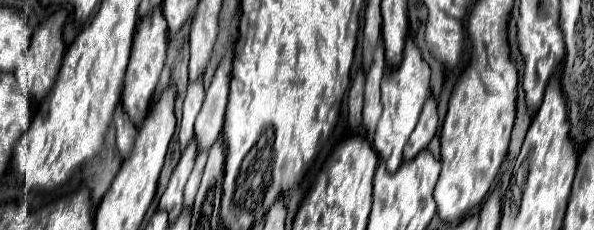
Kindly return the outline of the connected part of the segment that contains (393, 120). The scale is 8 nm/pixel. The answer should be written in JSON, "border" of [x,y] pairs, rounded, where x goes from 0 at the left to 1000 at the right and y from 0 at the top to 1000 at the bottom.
{"border":[[[685,165],[682,226],[678,226],[678,270],[665,313],[652,313],[652,339],[645,348],[648,374],[641,374],[641,452],[645,452],[645,496],[635,539],[635,574],[628,600],[628,635],[641,678],[641,704],[652,713],[655,748],[665,748],[675,713],[675,670],[678,635],[685,626],[702,513],[709,496],[712,443],[722,426],[722,287],[712,270],[712,243],[705,209],[695,191],[695,165]]]}

